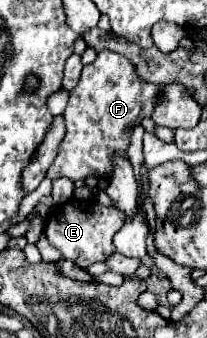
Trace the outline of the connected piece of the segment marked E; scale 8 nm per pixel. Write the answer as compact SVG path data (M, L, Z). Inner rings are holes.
M69 201L67 205L57 209L55 221L49 223L45 235L49 243L65 255L65 259L71 259L81 269L87 269L97 261L107 261L115 253L113 235L123 227L123 219L125 215L121 211L115 211L115 207L101 207L89 201Z

